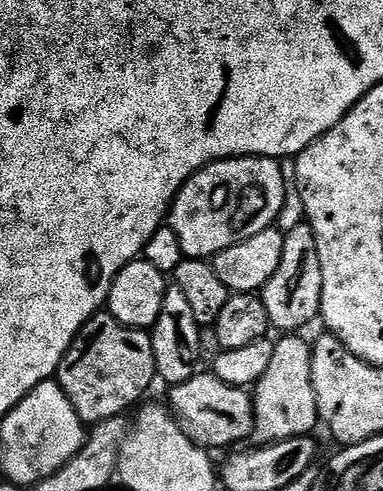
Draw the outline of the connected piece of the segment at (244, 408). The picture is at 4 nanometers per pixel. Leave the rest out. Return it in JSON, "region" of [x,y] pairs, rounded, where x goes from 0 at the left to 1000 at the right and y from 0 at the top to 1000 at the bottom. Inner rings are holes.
{"region":[[[517,760],[507,764],[501,772],[491,772],[488,778],[460,782],[460,786],[454,786],[444,796],[452,796],[452,798],[444,800],[441,815],[436,815],[439,827],[449,831],[449,835],[460,839],[460,843],[470,847],[475,855],[493,853],[493,862],[488,859],[488,876],[496,888],[501,888],[501,892],[512,896],[512,900],[522,902],[527,910],[538,914],[559,914],[556,910],[601,908],[598,912],[606,912],[611,906],[619,906],[619,904],[606,906],[606,902],[619,902],[627,898],[627,894],[634,894],[640,890],[645,894],[650,888],[658,888],[661,884],[661,817],[658,817],[653,798],[642,794],[642,790],[606,788],[603,784],[593,784],[582,776],[572,776],[564,764],[554,760],[538,760],[538,764],[533,764],[533,760]]]}

